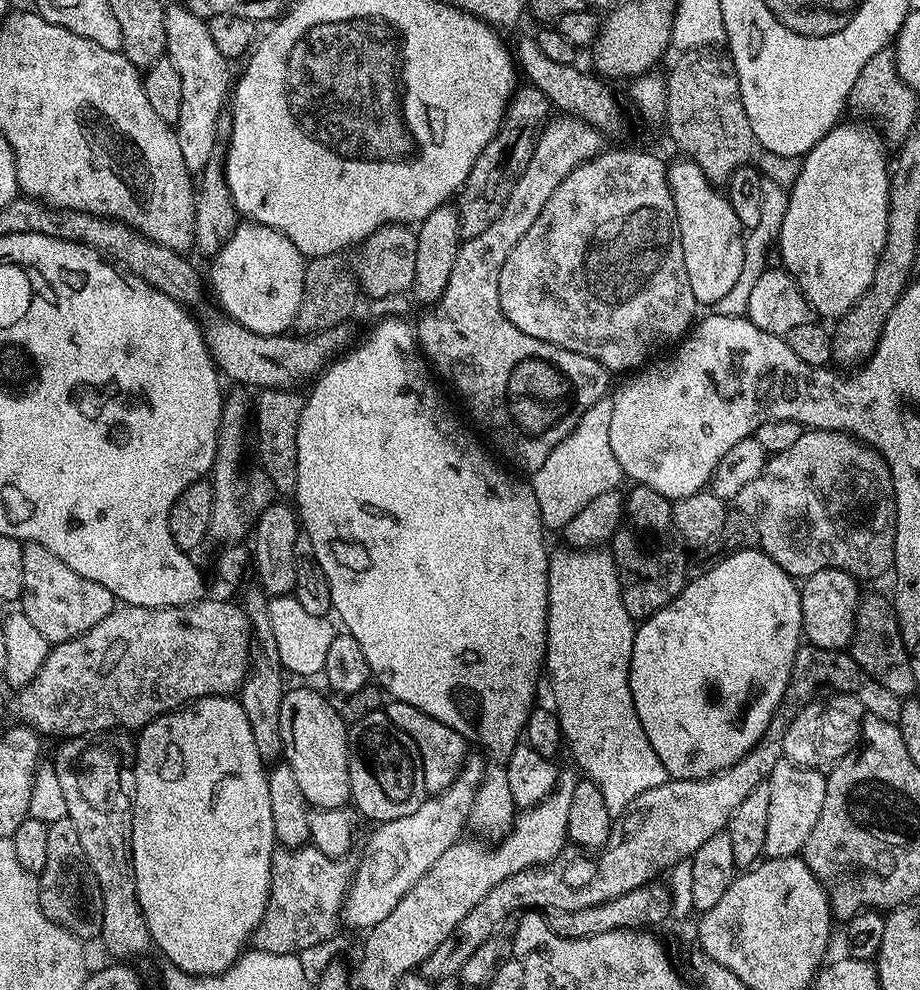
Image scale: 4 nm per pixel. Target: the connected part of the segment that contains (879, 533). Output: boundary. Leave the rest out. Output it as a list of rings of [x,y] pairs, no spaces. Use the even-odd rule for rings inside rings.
[[[821,428],[806,430],[802,438],[798,438],[794,446],[790,446],[790,450],[775,453],[765,463],[762,474],[758,474],[754,482],[742,488],[736,495],[734,504],[739,512],[746,514],[747,518],[754,522],[754,526],[758,526],[759,547],[762,551],[770,558],[774,558],[774,562],[778,562],[778,566],[782,566],[782,570],[786,570],[786,574],[790,574],[793,578],[818,574],[818,570],[823,568],[840,568],[843,572],[848,572],[851,576],[864,581],[876,580],[879,576],[884,576],[887,572],[889,575],[893,571],[896,563],[896,495],[892,475],[888,464],[876,449],[862,440],[857,440],[854,436],[849,436],[846,432],[831,432]]]

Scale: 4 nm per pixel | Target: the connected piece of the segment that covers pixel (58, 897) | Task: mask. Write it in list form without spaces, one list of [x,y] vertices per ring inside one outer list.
[[[70,819],[48,825],[46,838],[46,866],[39,873],[40,905],[58,926],[80,937],[85,942],[102,933],[102,894],[96,875],[84,853],[86,842],[78,836],[78,826]]]

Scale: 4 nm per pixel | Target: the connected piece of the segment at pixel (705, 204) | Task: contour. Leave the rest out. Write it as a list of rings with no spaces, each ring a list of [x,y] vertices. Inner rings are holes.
[[[680,158],[668,169],[668,185],[680,223],[682,254],[690,290],[697,305],[713,306],[733,289],[743,264],[745,233],[734,214],[734,206],[727,195],[708,179],[693,160]]]

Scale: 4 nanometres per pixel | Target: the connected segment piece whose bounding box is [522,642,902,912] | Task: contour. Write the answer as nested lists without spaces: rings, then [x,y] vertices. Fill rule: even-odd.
[[[807,642],[801,643],[796,651],[786,694],[776,707],[776,714],[764,737],[753,746],[752,751],[747,752],[737,764],[713,776],[704,776],[700,780],[669,778],[662,786],[646,790],[646,794],[638,794],[636,801],[630,805],[631,810],[613,823],[608,843],[599,849],[597,856],[600,857],[596,864],[588,857],[591,855],[587,851],[568,846],[548,864],[526,869],[522,880],[532,891],[527,907],[532,910],[550,907],[548,909],[577,912],[598,906],[655,881],[660,868],[672,868],[679,860],[687,861],[698,846],[702,846],[702,842],[727,829],[738,806],[742,806],[751,792],[772,775],[784,751],[784,735],[790,722],[813,703],[815,696],[812,695],[823,688],[832,688],[828,690],[833,693],[854,694],[862,702],[867,715],[877,716],[891,724],[899,721],[901,697],[890,694],[886,686],[874,682],[874,678],[870,678],[870,674],[866,674],[847,651],[822,650]]]

